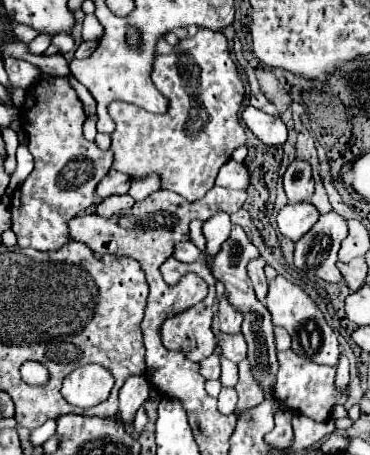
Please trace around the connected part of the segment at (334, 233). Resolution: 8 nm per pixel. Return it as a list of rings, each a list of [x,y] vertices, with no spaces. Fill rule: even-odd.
[[[335,211],[321,215],[319,221],[295,243],[295,267],[325,281],[341,283],[343,275],[335,267],[341,241],[347,237],[347,221]]]

